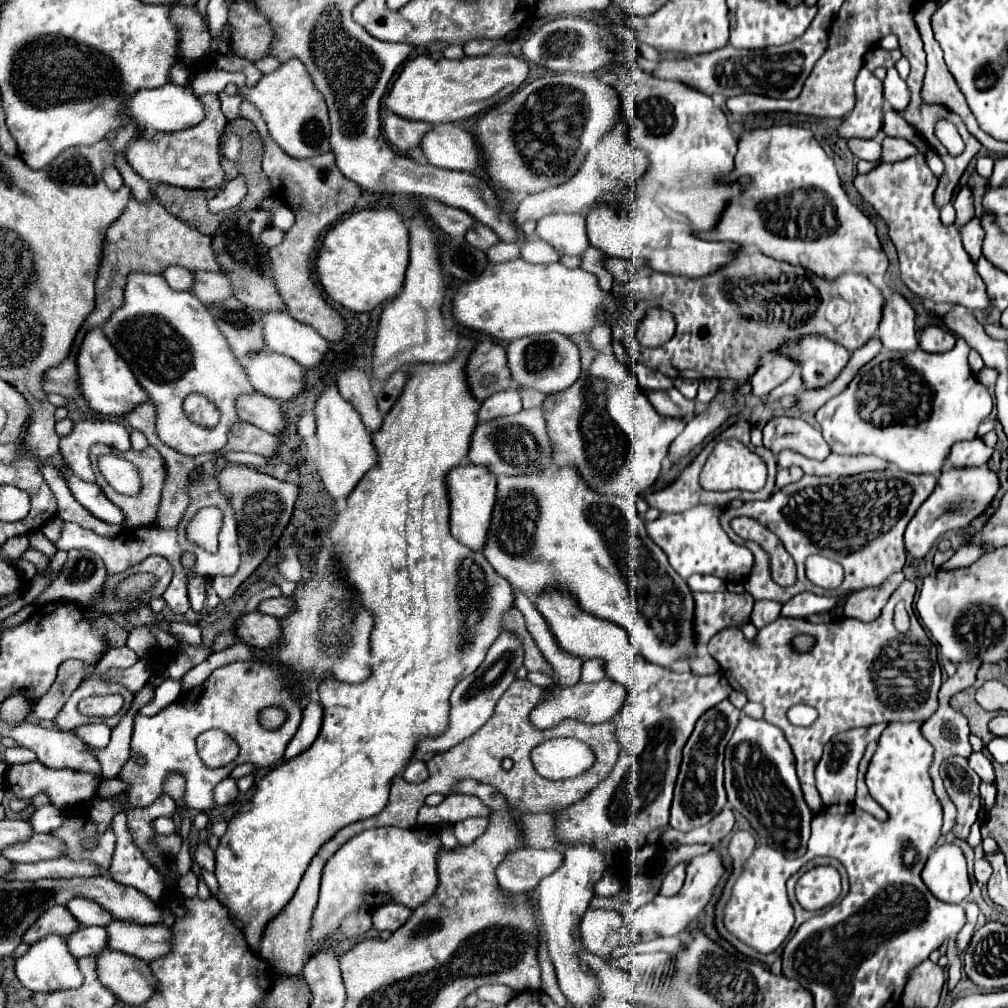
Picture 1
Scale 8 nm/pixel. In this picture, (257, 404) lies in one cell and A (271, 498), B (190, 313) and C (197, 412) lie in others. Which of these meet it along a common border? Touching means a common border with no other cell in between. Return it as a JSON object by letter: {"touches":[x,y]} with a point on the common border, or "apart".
{"A":"apart","B":{"touches":[235,402]},"C":"apart"}

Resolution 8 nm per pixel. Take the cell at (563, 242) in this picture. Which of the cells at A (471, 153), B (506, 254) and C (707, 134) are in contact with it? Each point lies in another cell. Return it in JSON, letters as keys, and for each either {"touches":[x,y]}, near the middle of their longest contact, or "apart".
{"A":"apart","B":"apart","C":{"touches":[586,230]}}

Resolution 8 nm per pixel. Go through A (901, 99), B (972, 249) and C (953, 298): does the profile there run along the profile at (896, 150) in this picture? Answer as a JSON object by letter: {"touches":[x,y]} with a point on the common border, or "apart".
{"A":"apart","B":"apart","C":{"touches":[899,159]}}

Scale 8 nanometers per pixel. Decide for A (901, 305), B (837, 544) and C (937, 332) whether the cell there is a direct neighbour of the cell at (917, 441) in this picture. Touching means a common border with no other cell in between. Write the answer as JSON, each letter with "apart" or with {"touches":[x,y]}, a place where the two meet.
{"A":{"touches":[899,351]},"B":{"touches":[910,472]},"C":{"touches":[938,352]}}

